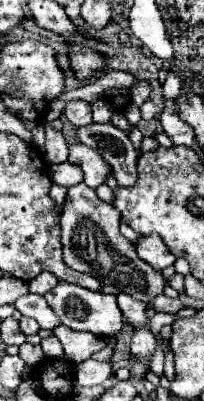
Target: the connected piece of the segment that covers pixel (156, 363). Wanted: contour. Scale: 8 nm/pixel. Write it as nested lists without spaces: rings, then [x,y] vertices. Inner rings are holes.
[[[162,336],[158,337],[159,342],[157,343],[154,355],[150,360],[150,369],[157,374],[159,377],[164,374],[164,350],[162,347]]]

